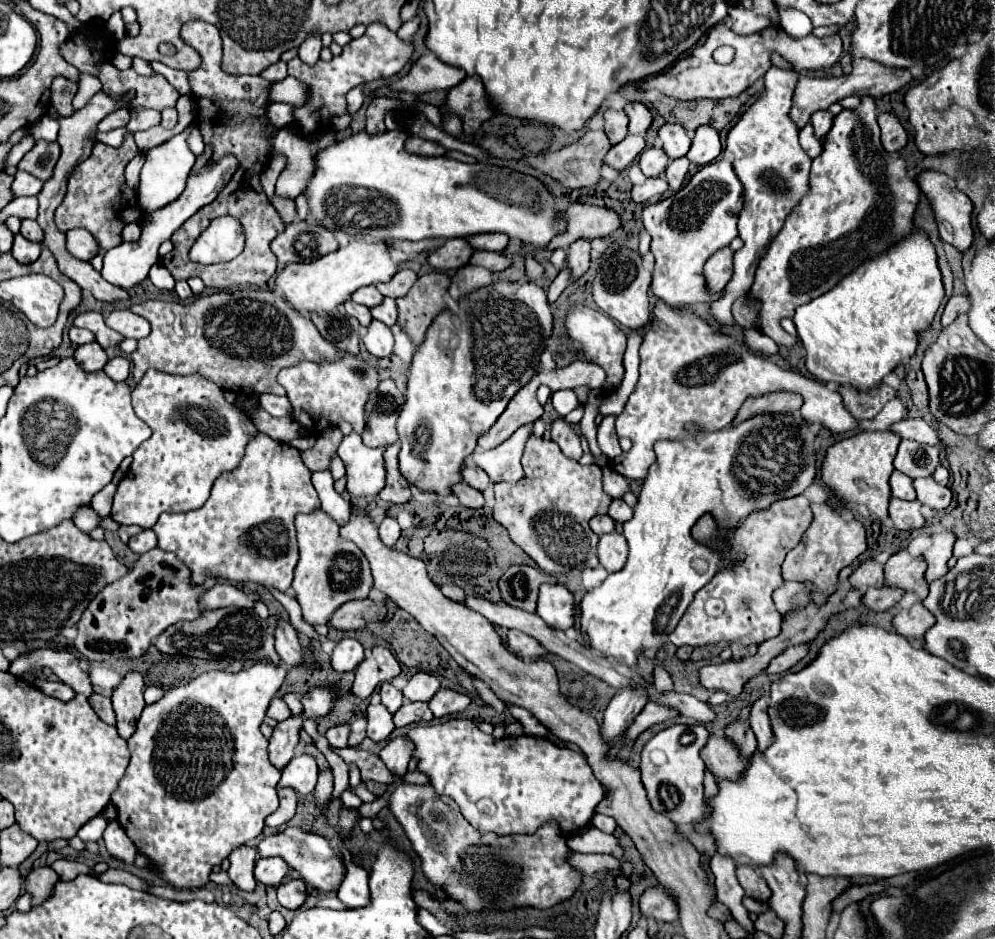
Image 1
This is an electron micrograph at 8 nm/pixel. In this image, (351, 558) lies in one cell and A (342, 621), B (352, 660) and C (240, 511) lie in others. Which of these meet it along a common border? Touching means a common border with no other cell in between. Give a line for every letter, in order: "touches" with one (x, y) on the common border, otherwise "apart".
A: touches (343, 604)
B: apart
C: touches (297, 543)

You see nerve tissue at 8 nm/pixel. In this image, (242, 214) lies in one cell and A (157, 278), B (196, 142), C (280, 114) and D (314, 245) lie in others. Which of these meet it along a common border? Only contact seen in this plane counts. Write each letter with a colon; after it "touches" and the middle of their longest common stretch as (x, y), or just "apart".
A: touches (168, 270)
B: touches (201, 134)
C: touches (269, 118)
D: touches (271, 247)

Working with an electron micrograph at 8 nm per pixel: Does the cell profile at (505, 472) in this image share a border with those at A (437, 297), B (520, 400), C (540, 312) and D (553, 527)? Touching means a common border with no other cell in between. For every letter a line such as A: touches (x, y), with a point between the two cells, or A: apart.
A: apart
B: touches (505, 439)
C: touches (468, 456)
D: touches (520, 463)

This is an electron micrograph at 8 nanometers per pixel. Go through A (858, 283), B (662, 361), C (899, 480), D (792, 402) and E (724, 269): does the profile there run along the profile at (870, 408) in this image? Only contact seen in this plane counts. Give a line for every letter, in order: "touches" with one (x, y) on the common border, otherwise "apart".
A: touches (858, 388)
B: touches (846, 408)
C: apart
D: apart
E: apart

